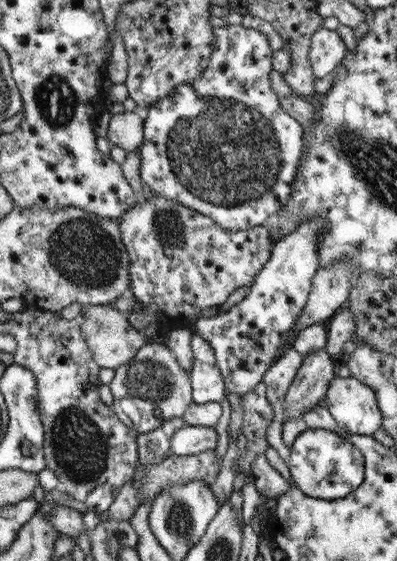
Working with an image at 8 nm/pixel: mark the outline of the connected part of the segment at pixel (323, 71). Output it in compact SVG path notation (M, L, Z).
M321 28L311 38L309 59L316 79L333 74L342 64L348 48L337 31Z

